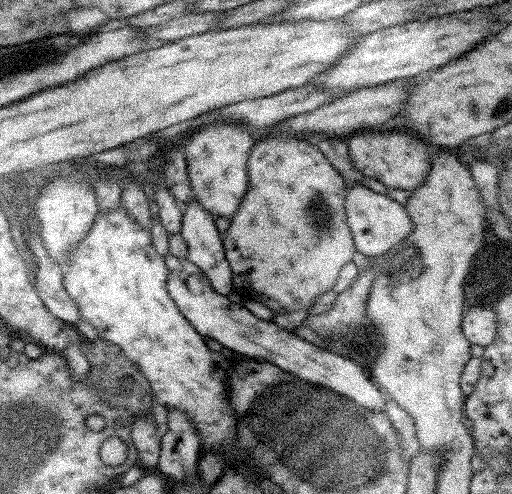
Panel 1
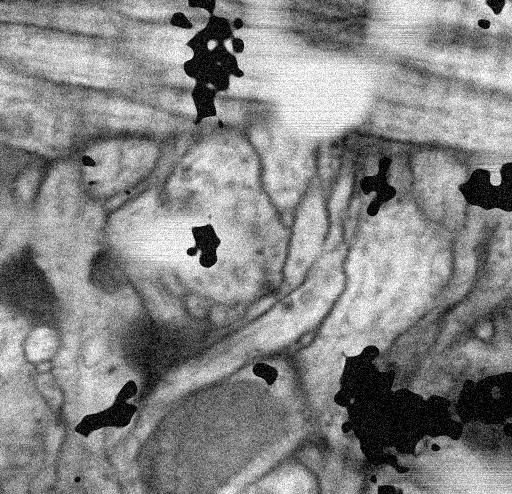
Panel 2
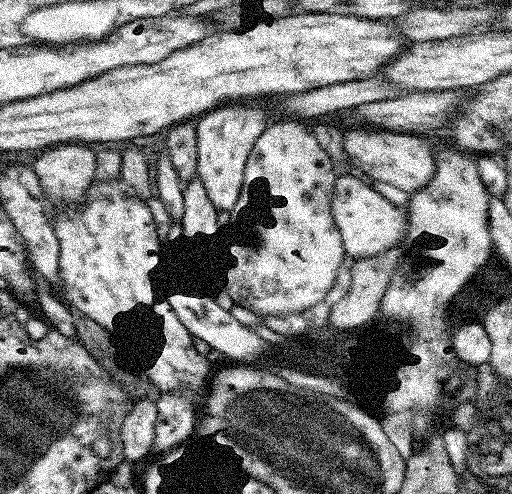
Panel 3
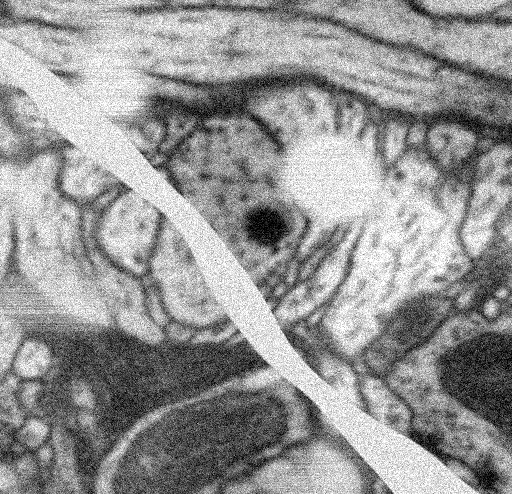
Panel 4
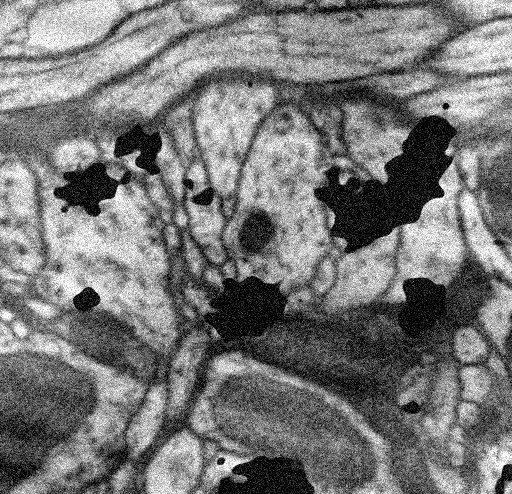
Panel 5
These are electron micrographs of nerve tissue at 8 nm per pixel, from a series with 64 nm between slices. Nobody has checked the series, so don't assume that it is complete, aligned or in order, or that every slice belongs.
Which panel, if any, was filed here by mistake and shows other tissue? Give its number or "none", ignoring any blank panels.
none

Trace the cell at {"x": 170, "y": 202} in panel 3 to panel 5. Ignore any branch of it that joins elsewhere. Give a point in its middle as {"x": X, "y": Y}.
{"x": 169, "y": 165}

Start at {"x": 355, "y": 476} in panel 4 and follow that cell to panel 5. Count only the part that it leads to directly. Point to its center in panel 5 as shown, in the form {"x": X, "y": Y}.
{"x": 172, "y": 473}

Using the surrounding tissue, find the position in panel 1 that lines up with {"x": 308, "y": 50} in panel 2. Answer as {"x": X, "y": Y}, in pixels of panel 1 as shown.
{"x": 189, "y": 54}

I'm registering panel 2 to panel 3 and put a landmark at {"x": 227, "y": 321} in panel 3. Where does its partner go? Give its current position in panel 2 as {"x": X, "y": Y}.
{"x": 283, "y": 307}

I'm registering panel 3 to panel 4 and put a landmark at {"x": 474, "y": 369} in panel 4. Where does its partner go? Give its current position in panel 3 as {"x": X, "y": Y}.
{"x": 58, "y": 394}

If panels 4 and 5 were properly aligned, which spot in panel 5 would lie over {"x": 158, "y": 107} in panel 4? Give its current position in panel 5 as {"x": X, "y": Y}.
{"x": 352, "y": 109}

